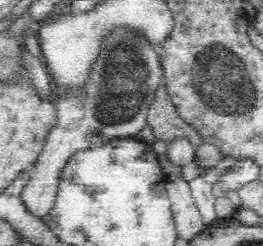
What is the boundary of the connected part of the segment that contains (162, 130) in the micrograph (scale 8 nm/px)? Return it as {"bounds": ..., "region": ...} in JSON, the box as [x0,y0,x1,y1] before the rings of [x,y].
{"bounds":[147,90,199,146],"region":[[[164,90],[157,92],[157,102],[151,105],[150,113],[147,120],[151,126],[156,140],[170,143],[175,140],[175,137],[186,136],[195,146],[199,144],[199,137],[196,136],[195,130],[186,125],[179,115],[175,112],[175,107],[167,98],[167,93]]]}

